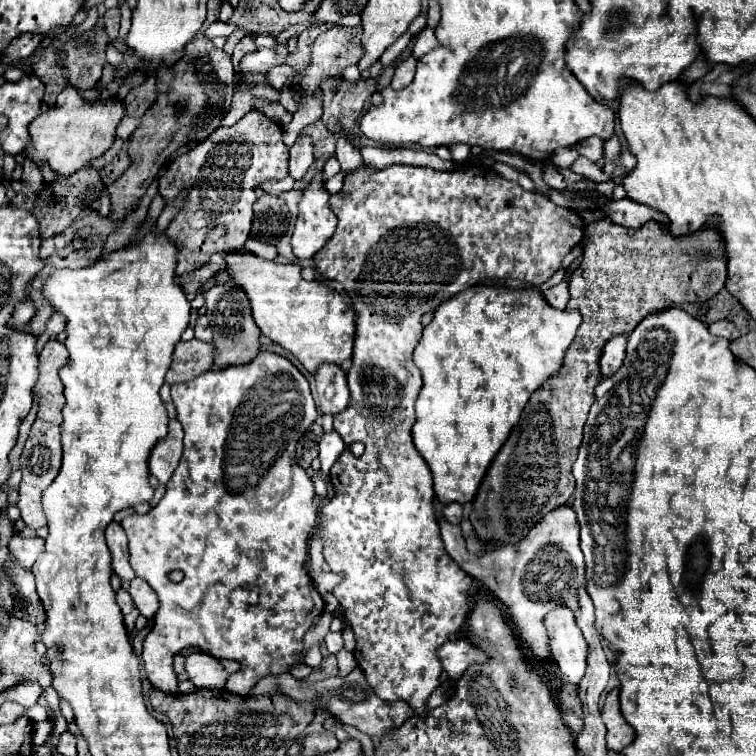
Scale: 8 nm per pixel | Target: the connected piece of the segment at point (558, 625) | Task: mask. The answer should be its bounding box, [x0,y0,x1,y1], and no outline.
[545,606,587,684]

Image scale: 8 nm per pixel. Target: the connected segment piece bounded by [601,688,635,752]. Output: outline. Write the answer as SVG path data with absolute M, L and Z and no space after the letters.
M613 688L607 698L605 698L605 706L601 710L603 722L607 726L607 748L613 752L621 752L627 744L633 742L635 732L633 728L627 724L627 720L623 718L621 710L619 710L619 688Z

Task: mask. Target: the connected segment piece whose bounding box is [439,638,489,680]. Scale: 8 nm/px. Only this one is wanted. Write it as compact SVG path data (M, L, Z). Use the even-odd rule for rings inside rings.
M465 638L453 640L453 642L445 642L445 646L439 648L439 656L441 656L445 672L451 678L455 678L455 680L461 678L465 674L465 670L473 662L487 662L489 660L489 656L481 648L475 648Z

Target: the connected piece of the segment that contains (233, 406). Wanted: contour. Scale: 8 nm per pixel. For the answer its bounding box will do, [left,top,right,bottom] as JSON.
[121,352,325,696]

